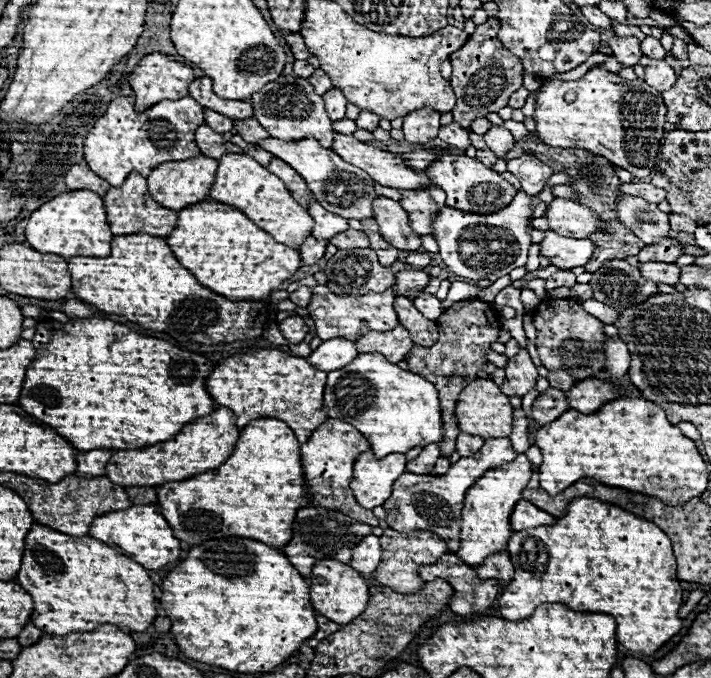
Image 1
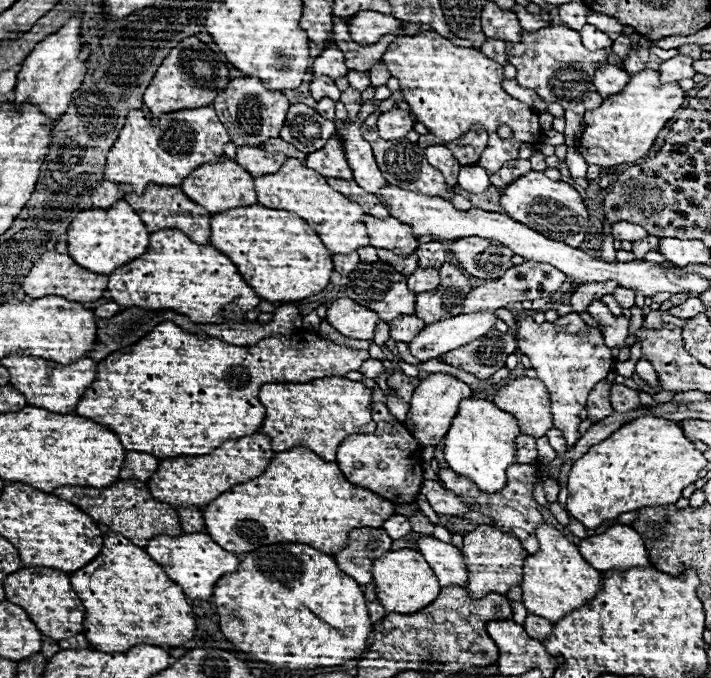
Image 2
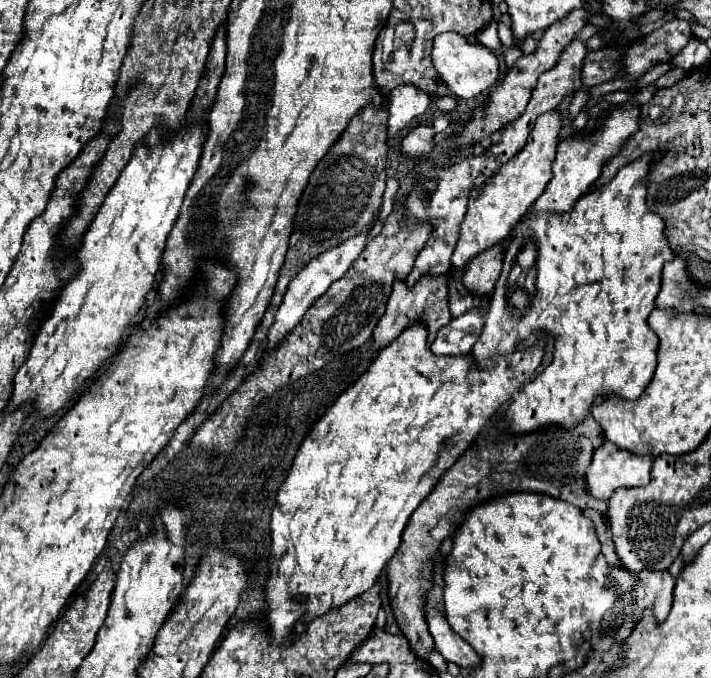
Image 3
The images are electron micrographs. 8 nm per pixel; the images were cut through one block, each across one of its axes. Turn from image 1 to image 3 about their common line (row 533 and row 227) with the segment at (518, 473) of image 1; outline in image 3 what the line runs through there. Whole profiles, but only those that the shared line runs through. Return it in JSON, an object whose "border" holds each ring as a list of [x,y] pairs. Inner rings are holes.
{"border":[[[556,112],[540,116],[520,154],[510,158],[504,166],[500,166],[500,170],[492,178],[484,182],[482,188],[476,188],[470,194],[468,212],[460,226],[460,240],[452,254],[452,266],[456,270],[464,270],[464,266],[474,256],[500,244],[510,234],[514,224],[528,212],[528,206],[532,206],[532,202],[540,196],[540,190],[544,190],[548,178],[552,178],[550,168],[556,156],[558,132],[560,132],[560,116]]]}

